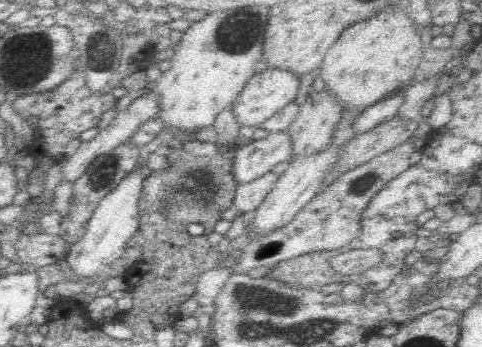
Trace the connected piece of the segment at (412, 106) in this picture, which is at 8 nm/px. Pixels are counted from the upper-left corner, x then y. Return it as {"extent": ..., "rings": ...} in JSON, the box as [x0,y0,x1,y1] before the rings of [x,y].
{"extent":[398,77,440,124],"rings":[[[433,77],[425,79],[423,82],[414,82],[409,89],[407,89],[403,105],[398,111],[398,118],[401,121],[409,121],[417,124],[425,122],[423,117],[423,106],[432,98],[436,87],[440,83],[440,77]]]}

